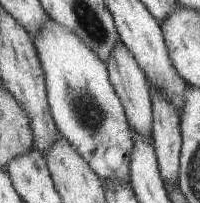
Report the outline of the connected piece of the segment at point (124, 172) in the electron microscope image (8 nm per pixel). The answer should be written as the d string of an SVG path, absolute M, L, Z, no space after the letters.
M49 18L45 27L33 37L38 55L46 74L49 91L49 104L58 129L81 152L82 157L97 171L101 179L116 179L118 183L132 182L132 158L137 145L136 132L129 121L125 104L118 95L111 79L105 56L98 54L80 39L74 31Z

